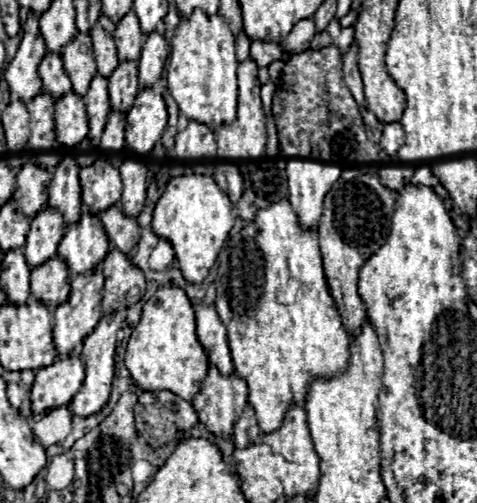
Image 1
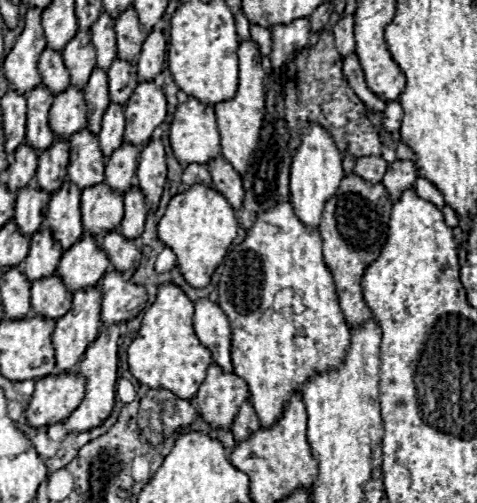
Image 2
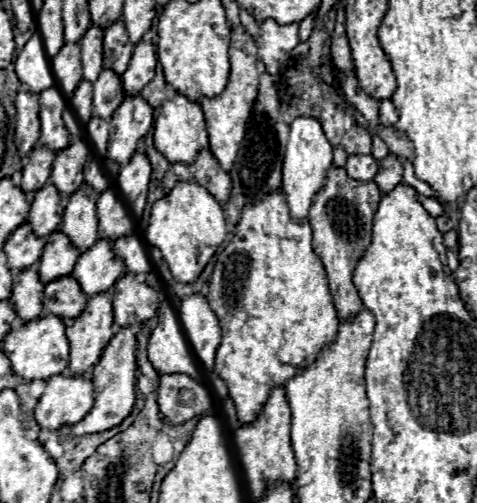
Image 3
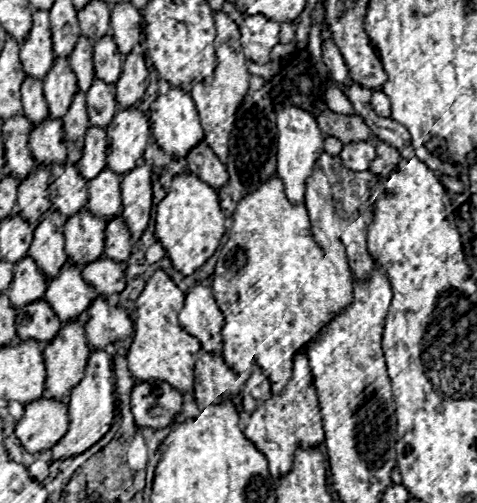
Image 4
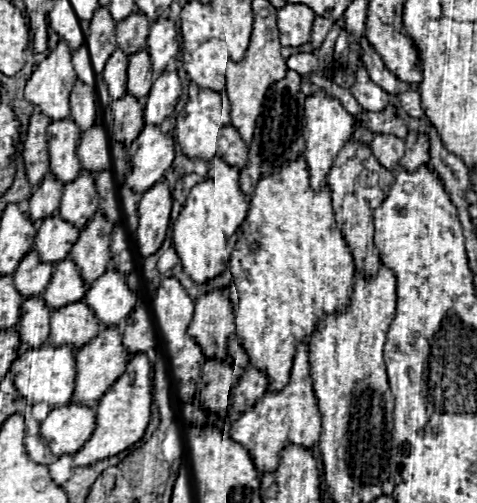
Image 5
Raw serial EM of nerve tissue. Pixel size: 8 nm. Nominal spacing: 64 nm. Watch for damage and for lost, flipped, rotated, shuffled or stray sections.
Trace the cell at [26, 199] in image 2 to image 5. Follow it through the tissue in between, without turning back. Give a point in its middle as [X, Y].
[55, 239]

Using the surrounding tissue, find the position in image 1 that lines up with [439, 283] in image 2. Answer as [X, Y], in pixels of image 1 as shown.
[438, 272]

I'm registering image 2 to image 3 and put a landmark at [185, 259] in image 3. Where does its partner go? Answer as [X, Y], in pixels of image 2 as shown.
[198, 254]

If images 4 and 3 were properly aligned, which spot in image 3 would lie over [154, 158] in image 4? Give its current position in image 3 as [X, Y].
[156, 157]

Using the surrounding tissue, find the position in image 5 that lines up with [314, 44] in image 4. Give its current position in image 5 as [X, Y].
[350, 40]

